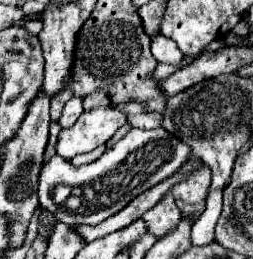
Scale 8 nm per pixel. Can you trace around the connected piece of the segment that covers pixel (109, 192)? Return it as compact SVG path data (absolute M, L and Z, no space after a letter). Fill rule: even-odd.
M130 129L120 141L116 141L106 153L96 159L90 165L74 167L70 161L64 161L62 157L54 155L40 173L40 187L38 187L38 199L44 209L48 209L58 221L66 225L98 225L104 219L112 217L120 209L124 209L132 199L136 199L140 193L148 191L150 187L158 185L162 179L168 179L186 163L190 157L190 147L182 143L180 139L174 139L168 131L160 129ZM58 185L70 185L70 187L82 187L82 191L92 187L92 195L82 195L80 209L68 213L62 205L56 205L52 201L52 193Z

